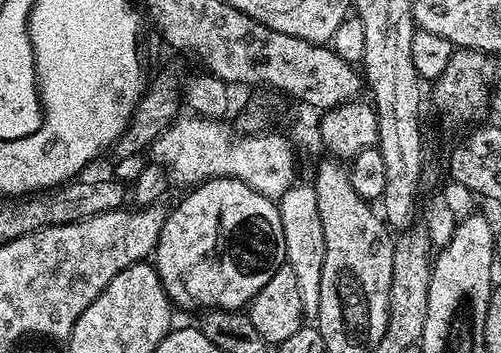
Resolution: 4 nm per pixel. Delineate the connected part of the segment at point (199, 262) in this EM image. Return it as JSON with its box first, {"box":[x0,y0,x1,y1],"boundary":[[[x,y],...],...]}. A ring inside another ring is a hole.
{"box":[153,179,287,311],"boundary":[[[209,179],[205,183],[192,186],[188,191],[191,192],[175,208],[170,208],[166,212],[166,219],[164,227],[161,229],[159,243],[153,252],[153,266],[156,273],[161,277],[161,285],[176,308],[195,307],[194,309],[210,309],[212,307],[220,307],[226,311],[246,308],[250,304],[251,298],[261,289],[261,285],[265,285],[265,281],[269,281],[269,277],[273,277],[273,273],[277,273],[277,269],[284,266],[287,258],[285,253],[285,233],[281,229],[281,213],[276,200],[257,193],[257,189],[253,189],[236,179]]]}

